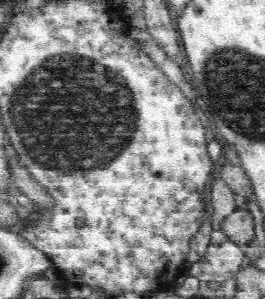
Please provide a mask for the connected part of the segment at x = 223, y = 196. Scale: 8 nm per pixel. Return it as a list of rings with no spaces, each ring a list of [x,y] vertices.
[[[217,175],[210,180],[208,188],[208,200],[212,205],[213,214],[210,217],[212,230],[220,230],[221,223],[235,209],[234,204],[235,192],[231,187]]]

